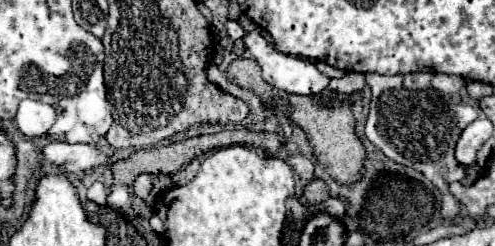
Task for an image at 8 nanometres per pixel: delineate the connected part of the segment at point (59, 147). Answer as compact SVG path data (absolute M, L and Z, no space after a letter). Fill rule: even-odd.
M51 142L41 148L41 154L45 162L63 168L67 174L79 174L107 162L107 156L101 154L99 148L85 146L85 144Z

